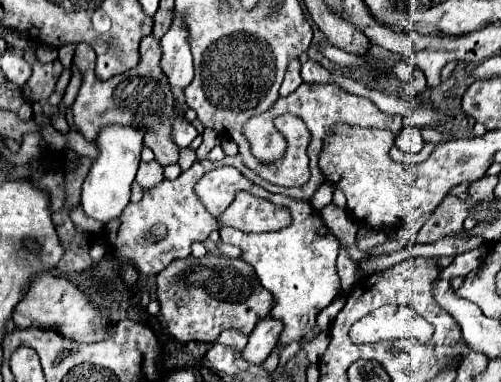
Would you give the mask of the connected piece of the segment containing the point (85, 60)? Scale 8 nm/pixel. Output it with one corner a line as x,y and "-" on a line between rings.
147,35
141,41
141,59
137,67
111,77
107,81
99,81
93,73
93,49
87,43
79,43
75,47
73,65
81,73
81,87
77,93
75,103
71,105
75,125
79,127
79,133
93,141
97,137
97,131
103,125
111,123
125,123
135,127
145,127
145,145
153,149
155,161
159,165
171,165
179,159
179,147
173,147
173,141
169,139
169,103
173,103
173,95
169,95
169,83
165,83
165,75
161,75
159,59
161,59
161,47
153,39
153,35

